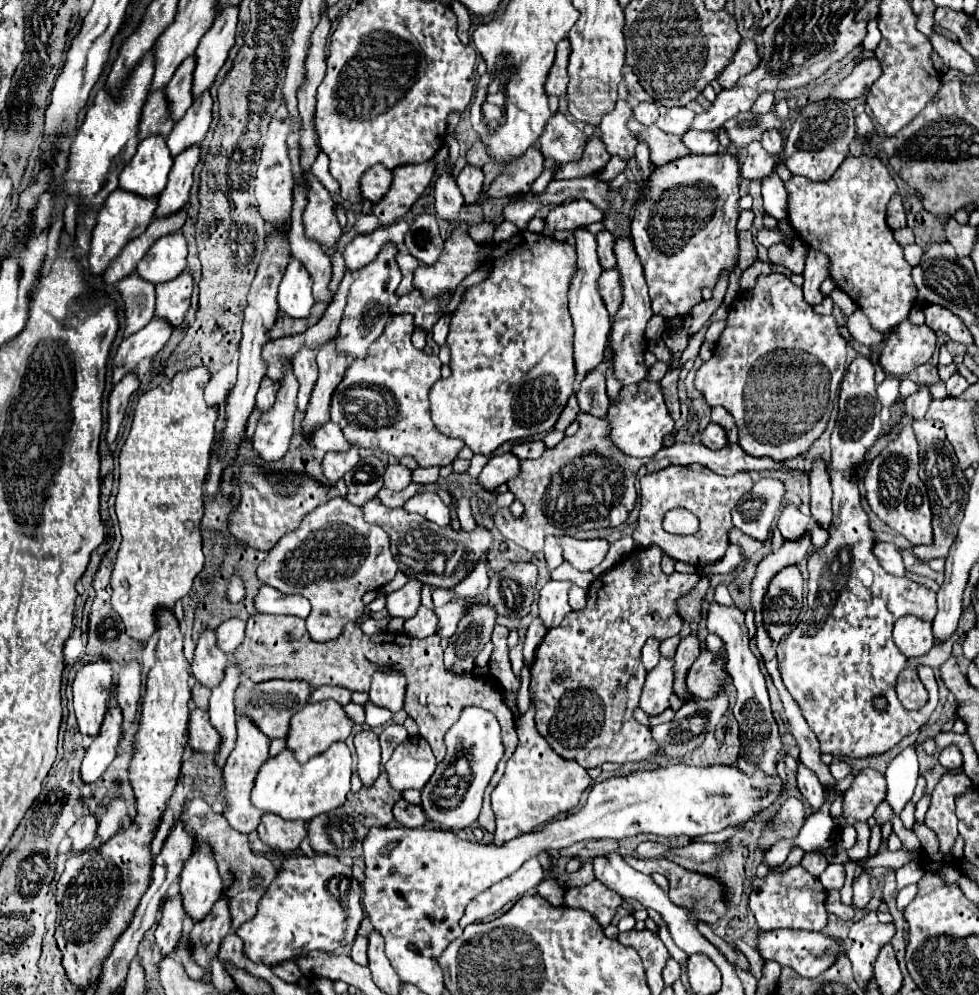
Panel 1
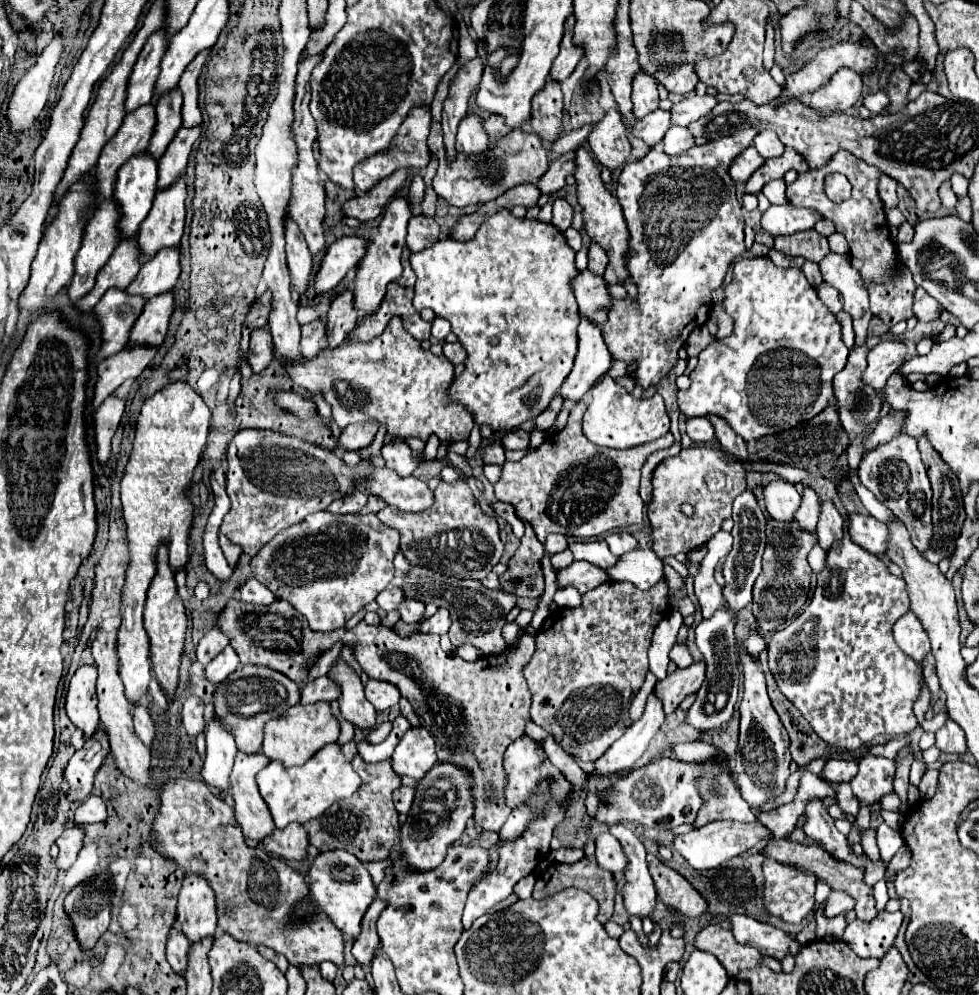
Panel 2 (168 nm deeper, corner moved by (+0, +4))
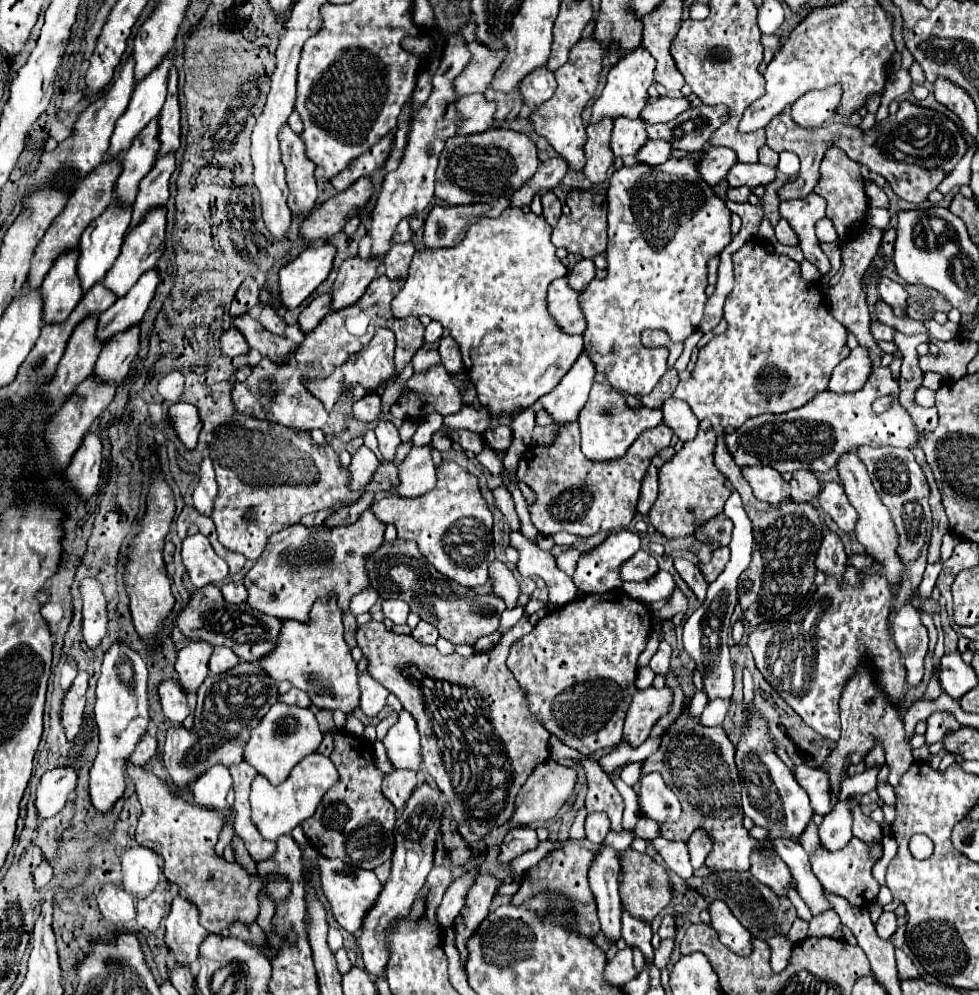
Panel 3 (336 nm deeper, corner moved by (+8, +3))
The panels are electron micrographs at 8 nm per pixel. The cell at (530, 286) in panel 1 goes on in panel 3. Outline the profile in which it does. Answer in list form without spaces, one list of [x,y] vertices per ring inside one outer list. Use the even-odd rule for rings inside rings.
[[[507,207],[495,219],[473,223],[465,239],[455,247],[421,249],[413,255],[409,277],[393,299],[395,317],[427,315],[449,329],[459,343],[463,365],[477,389],[477,399],[489,409],[491,417],[503,417],[511,411],[531,407],[539,397],[553,391],[561,377],[581,355],[583,337],[565,333],[547,309],[547,287],[551,281],[567,275],[567,269],[555,255],[551,243],[551,225],[535,213],[523,213],[519,207]]]

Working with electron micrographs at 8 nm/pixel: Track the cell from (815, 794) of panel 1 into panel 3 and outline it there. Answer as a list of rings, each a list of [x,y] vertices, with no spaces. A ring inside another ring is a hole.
[[[853,837],[849,841],[849,845],[845,845],[843,849],[839,851],[827,851],[825,847],[817,847],[817,851],[809,857],[811,861],[811,867],[813,867],[813,873],[815,877],[821,881],[821,885],[835,893],[835,895],[841,895],[845,899],[851,901],[851,905],[857,905],[857,907],[865,907],[869,903],[875,901],[877,893],[879,893],[879,883],[877,879],[873,877],[871,869],[873,865],[881,859],[881,845],[873,843],[873,845],[867,845],[865,841],[859,841],[857,837]]]

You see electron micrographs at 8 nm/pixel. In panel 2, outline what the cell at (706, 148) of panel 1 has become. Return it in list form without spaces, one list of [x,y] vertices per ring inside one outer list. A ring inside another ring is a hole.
[[[671,126],[669,132],[663,136],[663,142],[661,142],[665,154],[669,156],[675,156],[675,154],[681,154],[685,150],[689,150],[693,146],[693,136],[687,128],[681,128],[681,126]]]

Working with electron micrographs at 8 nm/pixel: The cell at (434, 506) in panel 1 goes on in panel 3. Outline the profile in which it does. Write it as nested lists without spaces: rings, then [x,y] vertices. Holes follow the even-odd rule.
[[[247,419],[243,423],[235,421],[233,425],[223,427],[219,433],[215,433],[211,445],[209,445],[209,457],[213,459],[213,467],[217,473],[217,483],[219,483],[219,495],[215,501],[213,509],[213,521],[217,527],[219,543],[235,553],[245,555],[249,561],[255,561],[269,535],[295,525],[301,521],[303,515],[319,511],[319,509],[329,509],[337,503],[343,501],[357,501],[363,493],[373,491],[373,493],[383,493],[387,489],[395,489],[399,485],[399,471],[395,463],[381,463],[377,471],[373,473],[371,481],[365,485],[361,491],[353,491],[349,487],[349,469],[341,467],[339,455],[331,449],[331,445],[325,445],[323,449],[313,445],[313,439],[309,431],[295,431],[285,425],[277,425],[271,421],[261,421],[261,419]]]

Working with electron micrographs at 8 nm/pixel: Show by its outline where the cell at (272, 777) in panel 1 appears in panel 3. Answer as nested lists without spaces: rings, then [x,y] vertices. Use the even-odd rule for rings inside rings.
[[[321,753],[307,755],[301,763],[293,767],[289,777],[281,785],[271,785],[263,775],[257,775],[251,785],[251,809],[253,809],[253,823],[259,829],[259,833],[269,839],[277,841],[281,835],[289,835],[301,821],[309,819],[317,805],[321,803],[323,795],[341,781],[333,761]]]

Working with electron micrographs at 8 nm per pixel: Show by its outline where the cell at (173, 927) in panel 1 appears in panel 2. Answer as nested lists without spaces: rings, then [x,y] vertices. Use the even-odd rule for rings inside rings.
[[[173,928],[171,934],[169,934],[169,942],[167,942],[167,960],[169,960],[171,968],[173,968],[173,972],[179,974],[179,976],[185,974],[189,948],[191,948],[189,940],[177,928]]]

